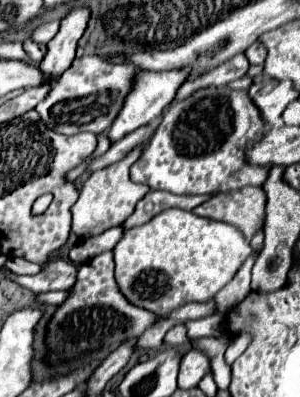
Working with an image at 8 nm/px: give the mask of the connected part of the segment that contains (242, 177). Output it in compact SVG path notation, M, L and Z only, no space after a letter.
M225 85L201 89L165 111L155 137L151 137L131 167L131 179L149 185L149 189L163 189L177 195L225 193L245 185L263 185L269 169L247 167L243 153L265 129L247 91L233 91Z

